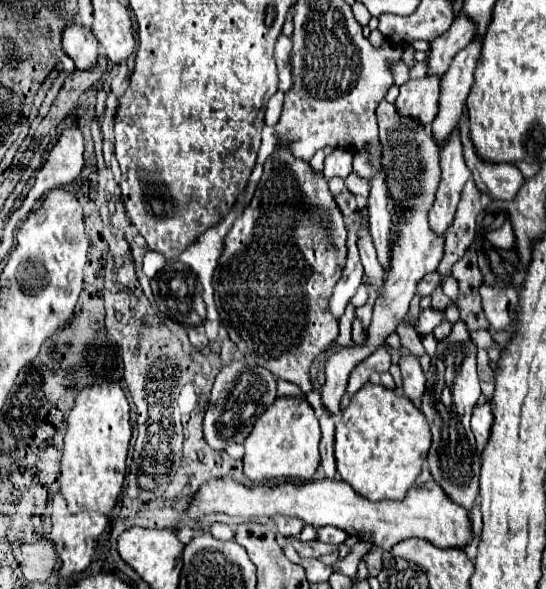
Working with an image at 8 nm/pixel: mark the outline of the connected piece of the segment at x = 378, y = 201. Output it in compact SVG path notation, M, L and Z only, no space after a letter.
M381 169L369 181L369 233L373 237L373 245L377 249L377 259L383 265L385 273L391 271L391 253L389 253L389 229L391 229L391 213L387 209L387 189L385 189L385 173Z

